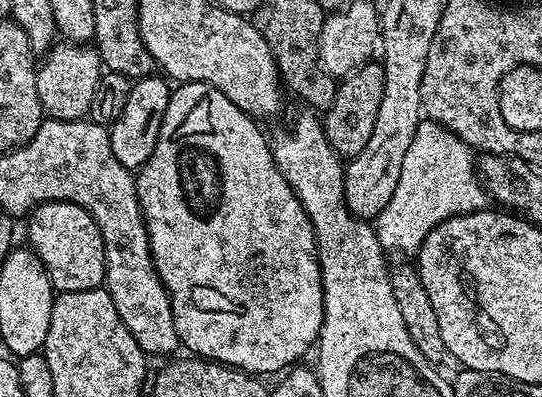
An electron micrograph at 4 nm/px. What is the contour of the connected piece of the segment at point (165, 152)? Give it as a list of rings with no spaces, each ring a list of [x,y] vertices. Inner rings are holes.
[[[198,80],[181,82],[172,89],[167,102],[167,114],[163,114],[163,126],[159,130],[159,142],[151,150],[151,158],[136,173],[137,198],[141,203],[141,213],[145,216],[145,229],[149,235],[149,249],[155,270],[169,292],[169,302],[173,307],[175,330],[178,341],[190,348],[192,355],[206,360],[215,360],[218,364],[227,364],[250,374],[277,372],[296,365],[305,351],[316,345],[323,326],[323,286],[321,285],[321,267],[317,261],[317,243],[311,222],[291,190],[287,178],[275,166],[273,151],[269,149],[266,133],[257,129],[258,121],[248,116],[235,102],[231,102],[219,90],[210,84]]]

